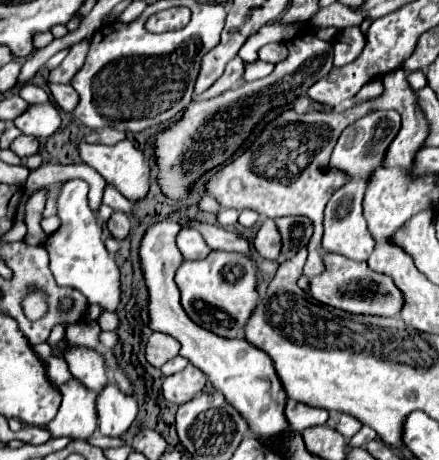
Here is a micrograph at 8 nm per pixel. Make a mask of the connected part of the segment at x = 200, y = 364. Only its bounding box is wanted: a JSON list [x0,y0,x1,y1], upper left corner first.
[140,220,288,438]

